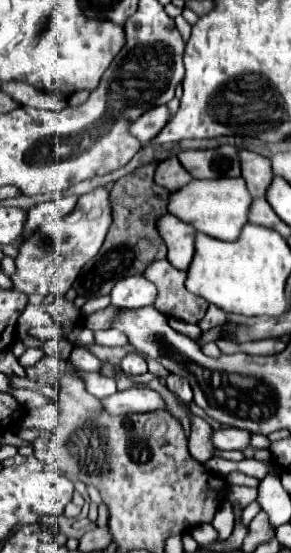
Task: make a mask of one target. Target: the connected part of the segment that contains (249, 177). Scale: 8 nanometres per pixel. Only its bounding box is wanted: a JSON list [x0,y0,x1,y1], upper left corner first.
[240,151,274,197]

